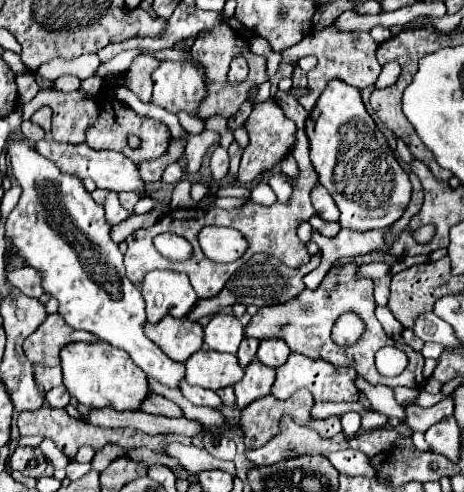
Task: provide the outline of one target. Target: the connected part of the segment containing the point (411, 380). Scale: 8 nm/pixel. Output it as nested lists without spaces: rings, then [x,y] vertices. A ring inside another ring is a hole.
[[[345,264],[339,268],[331,268],[331,272],[325,276],[323,284],[319,290],[307,290],[299,300],[291,300],[283,306],[263,306],[259,312],[251,318],[249,326],[245,328],[245,336],[265,340],[265,338],[281,338],[287,342],[287,346],[299,354],[311,356],[311,358],[323,358],[335,366],[353,366],[357,368],[357,374],[365,376],[367,382],[371,384],[385,384],[385,386],[407,386],[407,388],[417,388],[423,384],[423,362],[425,358],[421,352],[411,350],[409,346],[405,348],[405,354],[409,358],[407,368],[401,372],[401,376],[395,378],[385,378],[377,372],[375,368],[375,352],[383,348],[385,344],[395,344],[385,332],[379,320],[375,318],[375,298],[373,298],[373,282],[371,280],[355,280],[357,266],[355,264]],[[343,312],[357,312],[359,318],[365,322],[365,332],[361,334],[359,342],[353,346],[339,346],[331,340],[331,330],[337,318]]]

